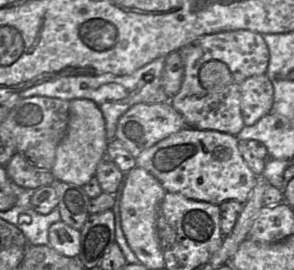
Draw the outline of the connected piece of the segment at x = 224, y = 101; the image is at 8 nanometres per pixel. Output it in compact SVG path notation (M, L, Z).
M234 30L234 31L225 31L215 34L209 34L202 36L192 43L186 45L185 47L178 50L181 55L182 61L184 63L184 78L182 85L177 94L169 99L172 107L183 117L186 122L186 127L192 127L200 130L217 130L224 132L230 135L236 136L242 128L245 126L243 122L242 112L241 112L241 94L240 86L242 82L254 75L266 74L266 70L269 63L269 49L265 43L263 36L260 33L250 31L250 30Z

